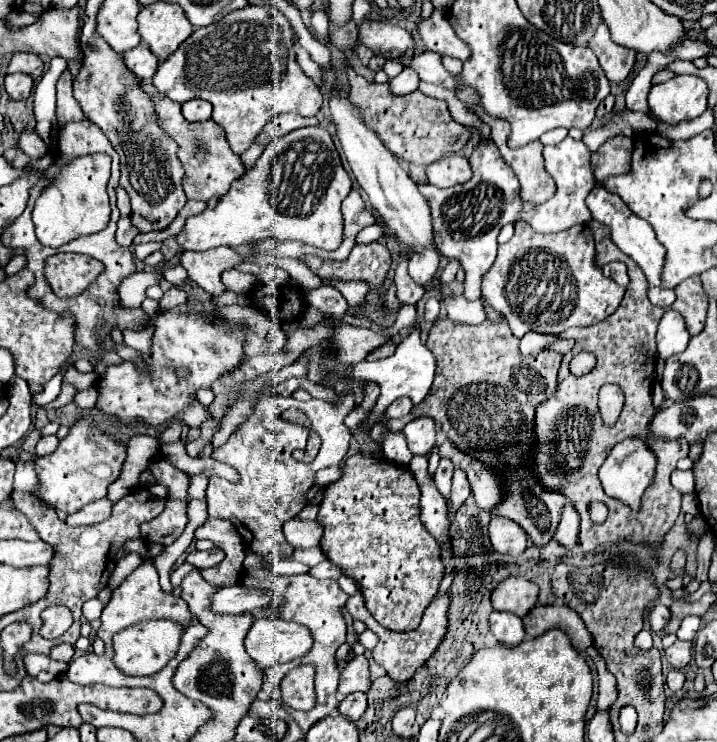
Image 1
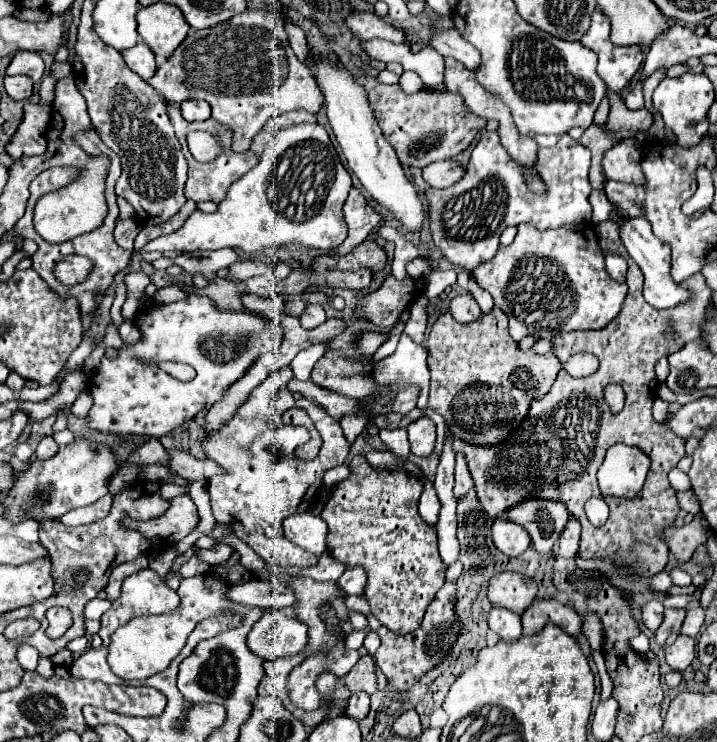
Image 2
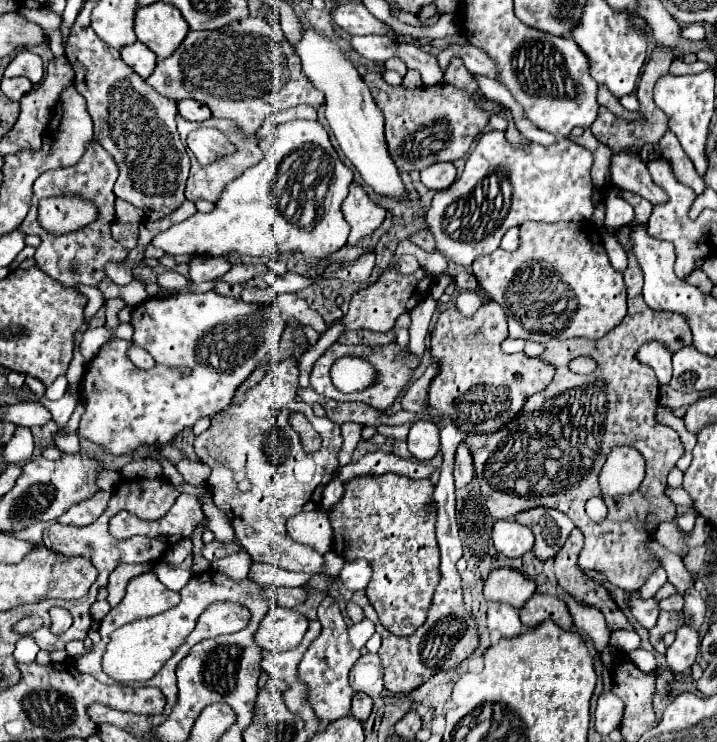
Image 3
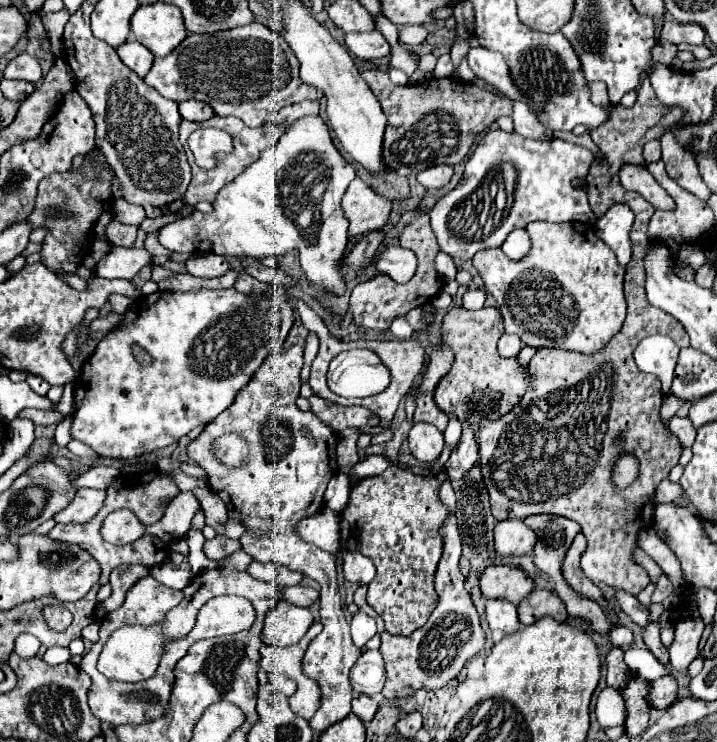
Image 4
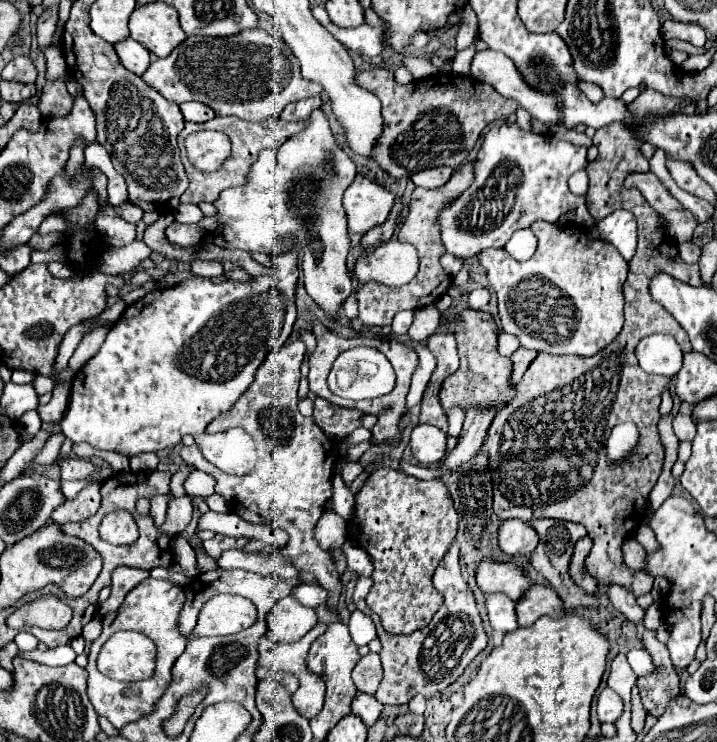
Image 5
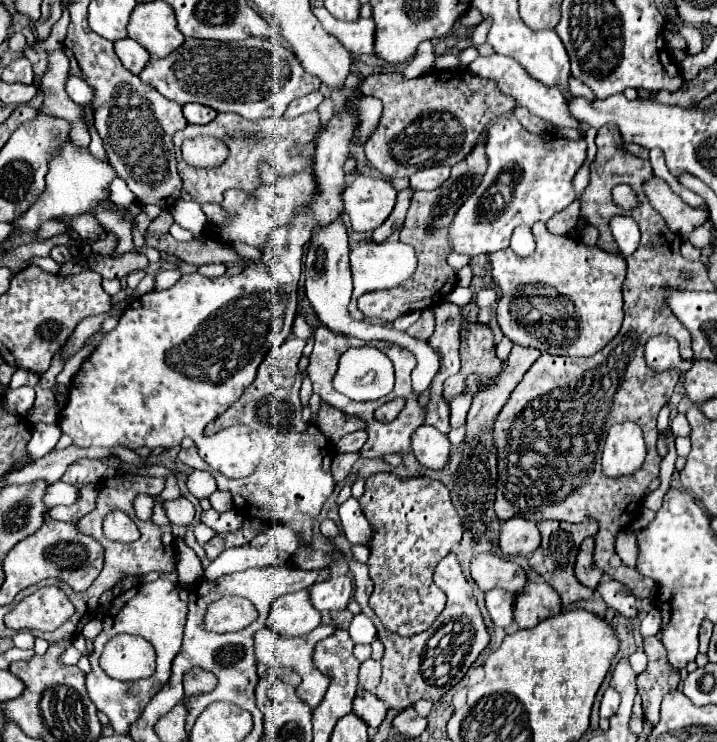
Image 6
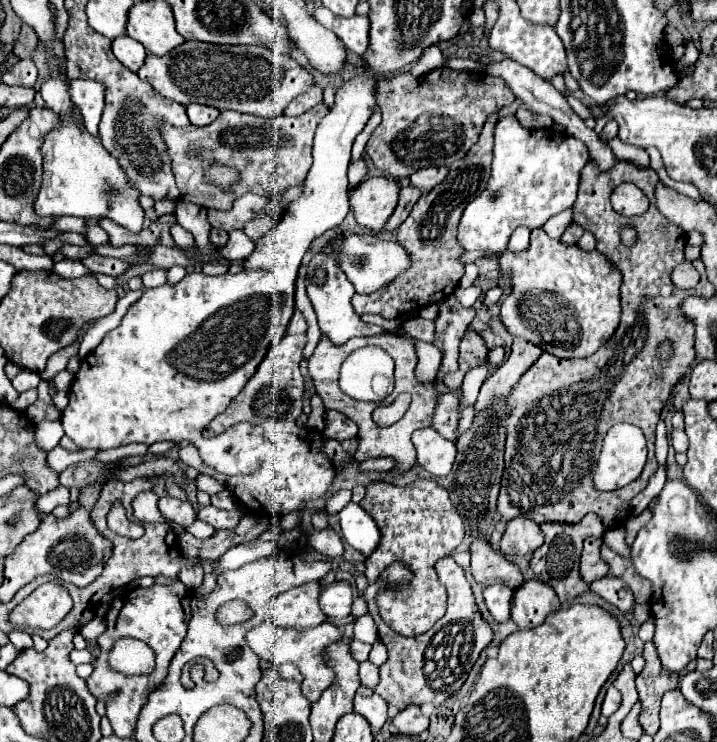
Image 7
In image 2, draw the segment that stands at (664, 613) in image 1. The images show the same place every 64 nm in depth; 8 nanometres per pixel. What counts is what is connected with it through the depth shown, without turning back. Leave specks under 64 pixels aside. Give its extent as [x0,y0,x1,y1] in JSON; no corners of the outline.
[642,600,664,632]

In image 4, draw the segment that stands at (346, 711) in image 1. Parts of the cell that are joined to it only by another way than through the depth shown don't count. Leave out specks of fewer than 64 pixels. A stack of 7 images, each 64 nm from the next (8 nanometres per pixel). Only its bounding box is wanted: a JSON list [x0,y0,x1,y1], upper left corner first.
[352,694,378,722]

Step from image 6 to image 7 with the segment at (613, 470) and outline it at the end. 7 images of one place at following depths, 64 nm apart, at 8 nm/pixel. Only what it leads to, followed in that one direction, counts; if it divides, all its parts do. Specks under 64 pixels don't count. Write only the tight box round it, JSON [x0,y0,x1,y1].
[594,424,646,490]

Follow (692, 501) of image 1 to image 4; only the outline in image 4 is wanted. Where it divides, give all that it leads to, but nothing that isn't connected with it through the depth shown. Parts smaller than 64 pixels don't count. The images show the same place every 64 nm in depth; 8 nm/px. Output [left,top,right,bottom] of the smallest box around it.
[656,480,684,502]

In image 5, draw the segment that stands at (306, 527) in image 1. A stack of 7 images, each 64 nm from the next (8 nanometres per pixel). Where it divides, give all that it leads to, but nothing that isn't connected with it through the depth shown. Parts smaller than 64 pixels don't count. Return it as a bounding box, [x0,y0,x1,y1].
[314,510,346,550]

